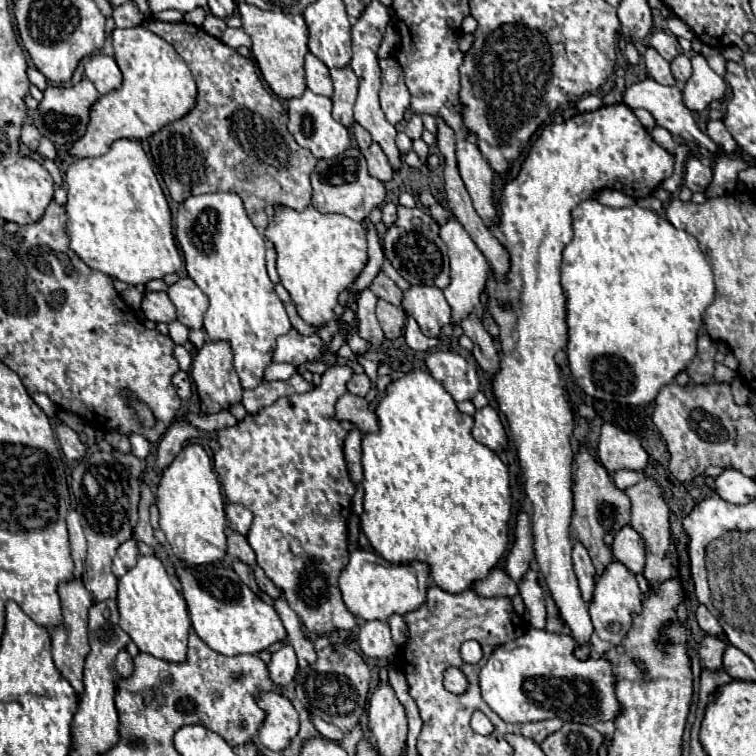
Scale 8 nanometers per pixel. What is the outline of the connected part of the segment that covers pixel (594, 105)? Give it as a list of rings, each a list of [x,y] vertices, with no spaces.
[[[593,94],[582,96],[576,104],[577,109],[581,113],[596,110],[601,106],[603,106],[602,99]]]

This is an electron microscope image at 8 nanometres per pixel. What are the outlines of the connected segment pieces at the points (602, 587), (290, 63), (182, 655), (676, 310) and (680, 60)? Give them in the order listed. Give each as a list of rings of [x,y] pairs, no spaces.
[[[613,560],[601,576],[595,578],[595,590],[593,600],[589,604],[589,614],[595,626],[595,632],[601,640],[607,640],[611,644],[623,644],[623,636],[631,630],[631,620],[635,612],[641,612],[641,588],[635,580],[635,574],[629,572],[623,564]]]
[[[239,2],[239,14],[243,20],[243,30],[251,36],[251,54],[257,60],[261,74],[269,88],[281,100],[293,100],[295,96],[303,96],[305,92],[305,72],[303,58],[309,52],[307,48],[307,24],[303,16],[281,14],[281,12],[263,12],[257,6],[247,2]]]
[[[139,556],[135,568],[119,578],[117,604],[121,614],[119,626],[131,636],[141,652],[167,660],[171,664],[181,664],[187,660],[187,636],[191,618],[183,596],[173,586],[159,558]]]
[[[583,200],[573,208],[573,240],[565,246],[563,250],[563,266],[561,266],[561,284],[567,294],[567,326],[569,326],[569,344],[567,344],[567,358],[569,358],[569,368],[573,372],[573,378],[577,386],[583,388],[585,394],[607,400],[607,402],[619,402],[619,404],[629,404],[629,406],[649,406],[659,390],[667,386],[679,372],[691,364],[697,352],[697,332],[703,324],[703,312],[711,304],[715,296],[715,286],[713,286],[713,272],[699,250],[697,240],[683,232],[673,228],[661,214],[655,214],[651,210],[645,210],[641,206],[631,206],[631,208],[609,208],[599,204],[597,200]]]
[[[685,54],[675,56],[675,60],[671,62],[671,72],[679,84],[685,84],[691,78],[691,60]]]

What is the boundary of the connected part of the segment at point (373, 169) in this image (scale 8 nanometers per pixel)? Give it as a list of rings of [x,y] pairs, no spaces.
[[[373,142],[373,144],[369,146],[369,150],[365,152],[365,160],[367,160],[367,164],[369,164],[371,176],[375,176],[375,178],[381,180],[381,182],[389,182],[389,180],[391,180],[393,170],[391,170],[391,166],[389,166],[389,162],[387,162],[387,156],[383,154],[383,150],[381,150],[379,144]]]

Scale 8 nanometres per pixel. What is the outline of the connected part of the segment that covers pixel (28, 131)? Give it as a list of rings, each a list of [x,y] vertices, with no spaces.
[[[27,124],[25,128],[23,128],[23,132],[21,132],[21,142],[29,148],[29,150],[37,150],[37,146],[39,146],[39,140],[41,140],[41,134],[39,134],[39,130],[35,128],[35,126],[31,126],[31,124]]]

